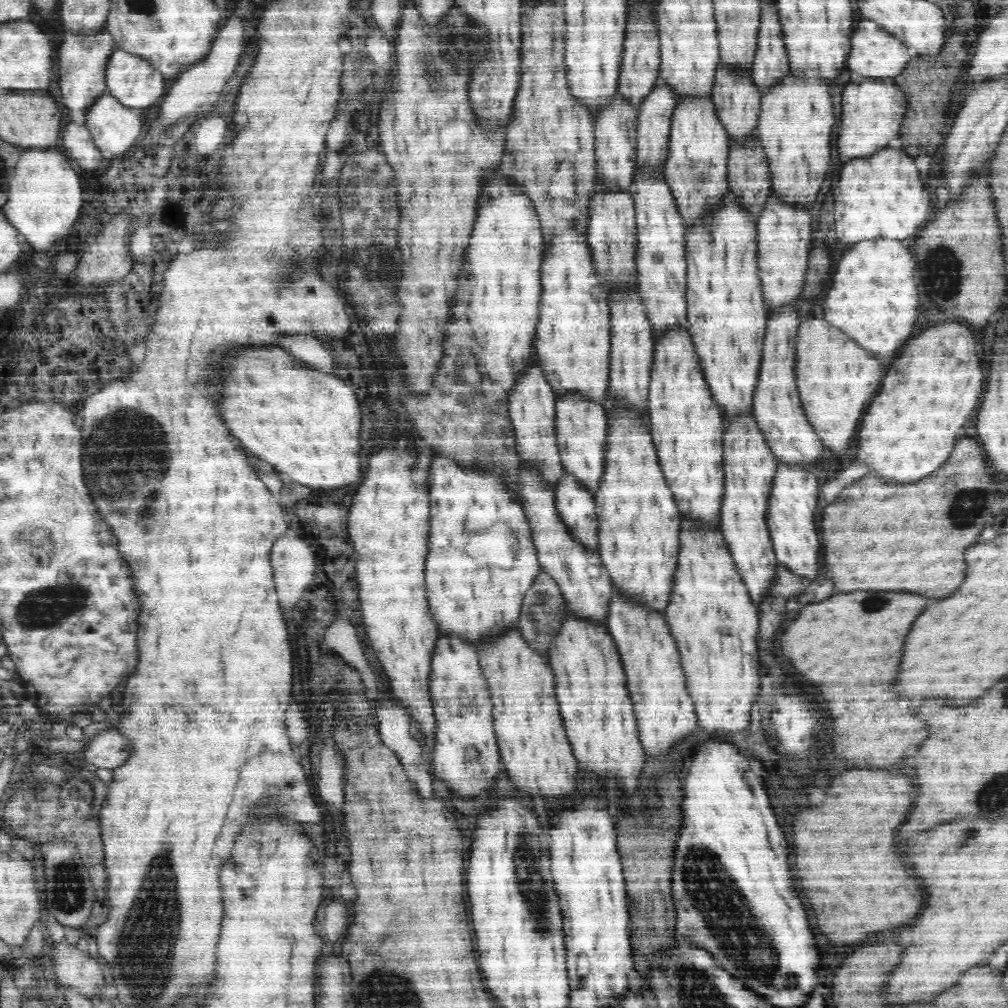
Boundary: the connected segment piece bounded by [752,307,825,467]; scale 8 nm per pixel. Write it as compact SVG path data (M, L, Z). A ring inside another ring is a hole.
M797 307L780 308L773 318L767 317L765 339L757 388L753 394L752 416L774 458L782 460L780 466L808 466L816 462L825 445L814 432L813 425L805 416L801 398L796 390L795 360L800 320Z

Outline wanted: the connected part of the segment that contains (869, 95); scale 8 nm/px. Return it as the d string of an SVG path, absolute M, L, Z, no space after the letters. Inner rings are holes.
M852 72L850 82L842 92L842 114L838 132L838 154L842 160L860 158L888 147L888 142L899 136L908 109L904 92L892 80L866 78Z

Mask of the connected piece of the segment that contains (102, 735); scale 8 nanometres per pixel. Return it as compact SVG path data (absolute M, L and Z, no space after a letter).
M116 726L94 735L87 741L83 750L87 764L94 764L98 769L115 769L122 766L128 760L130 752L130 742Z

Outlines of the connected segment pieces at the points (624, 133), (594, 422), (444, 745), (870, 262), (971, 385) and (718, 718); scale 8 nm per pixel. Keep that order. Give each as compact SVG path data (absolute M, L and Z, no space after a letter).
M618 92L615 102L606 106L606 110L602 110L593 118L597 181L603 190L610 192L628 191L630 183L633 182L633 176L636 174L638 116L638 109L628 105Z
M577 394L556 399L556 435L563 467L583 490L596 495L598 483L604 472L604 453L607 437L607 413L603 404L586 400Z
M438 635L428 686L437 719L437 738L428 750L428 760L434 774L450 786L448 790L462 796L476 796L492 790L500 768L491 696L478 664L477 650L466 648L466 644L450 644L450 640Z
M862 240L850 248L832 278L822 305L824 318L856 340L862 348L894 356L910 338L918 318L918 290L914 282L916 260L898 240Z
M962 323L940 324L910 340L902 354L890 364L888 374L882 380L880 392L874 396L866 416L862 418L856 462L866 464L870 472L886 472L890 480L922 480L938 470L956 446L956 432L966 422L968 425L972 423L970 416L976 410L978 398L982 394L984 374L974 348L974 334Z
M682 520L682 560L678 560L678 580L674 580L674 604L666 606L664 618L680 653L697 722L704 730L740 732L750 724L750 706L760 688L756 648L759 612L750 604L720 528Z

